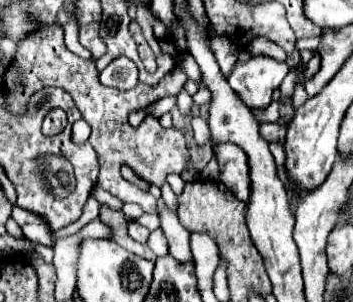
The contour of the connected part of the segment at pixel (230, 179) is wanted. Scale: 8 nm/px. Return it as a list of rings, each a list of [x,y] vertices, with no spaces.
[[[223,143],[217,149],[217,161],[221,169],[221,183],[243,203],[249,203],[251,183],[249,183],[249,163],[241,147]]]

